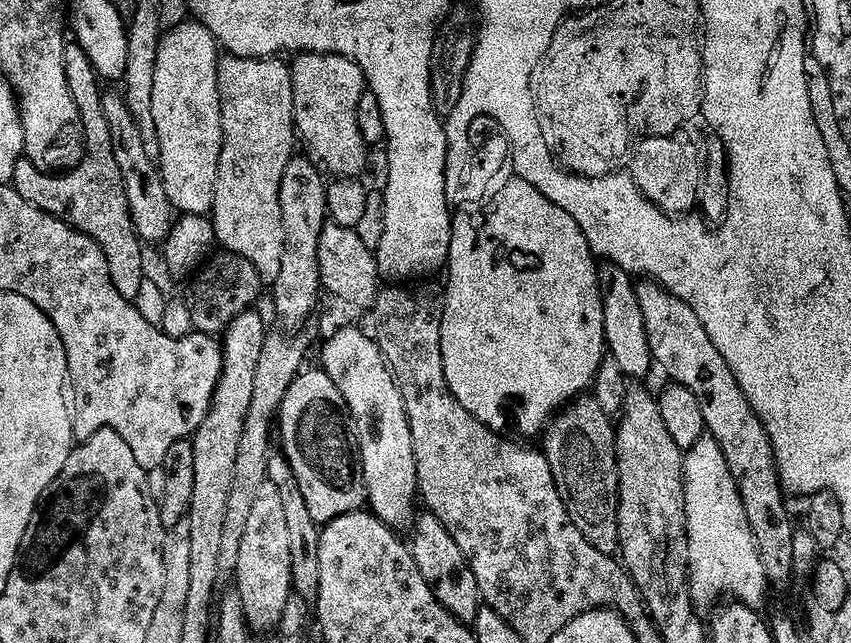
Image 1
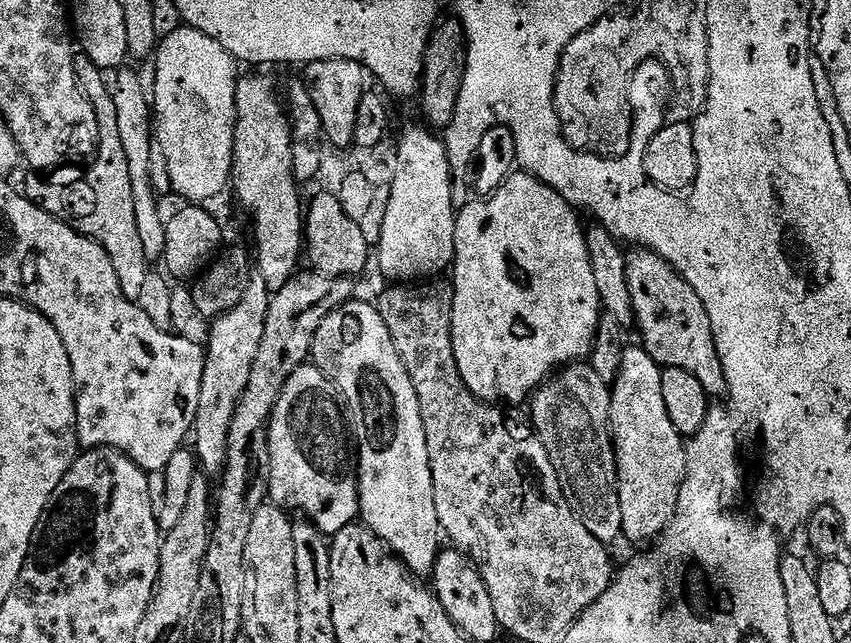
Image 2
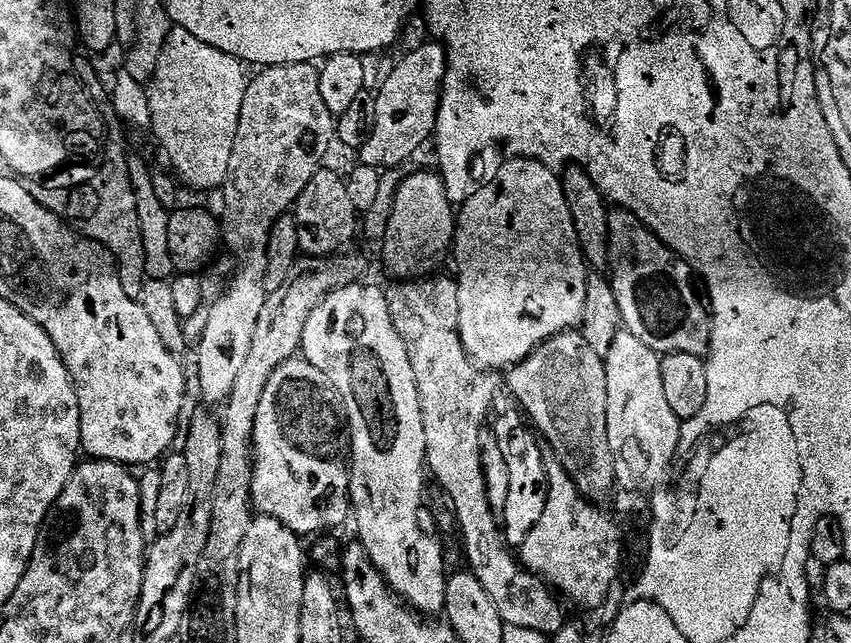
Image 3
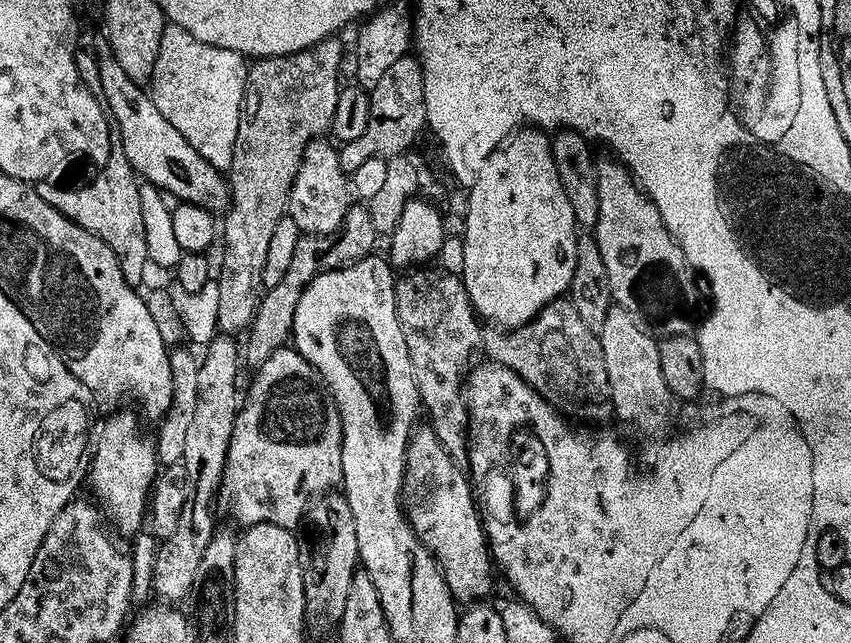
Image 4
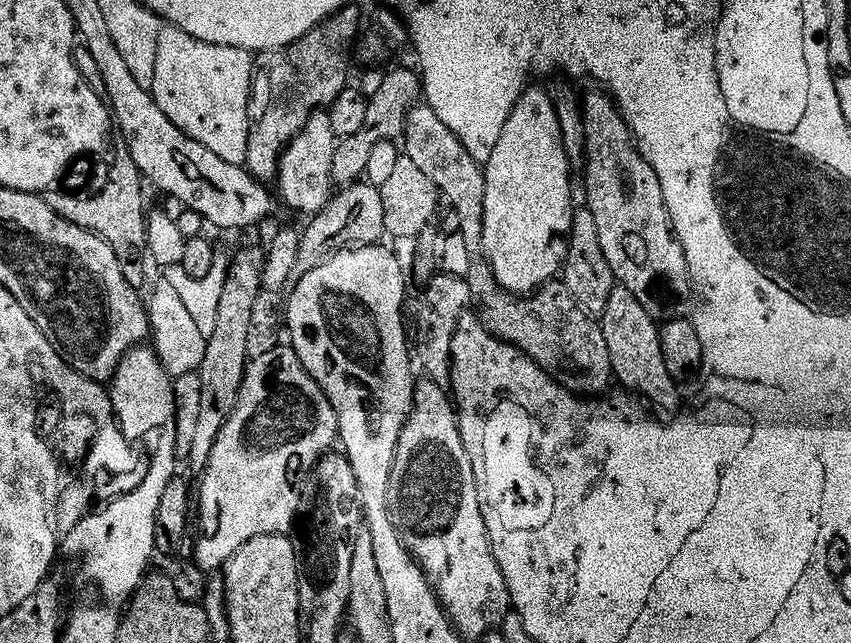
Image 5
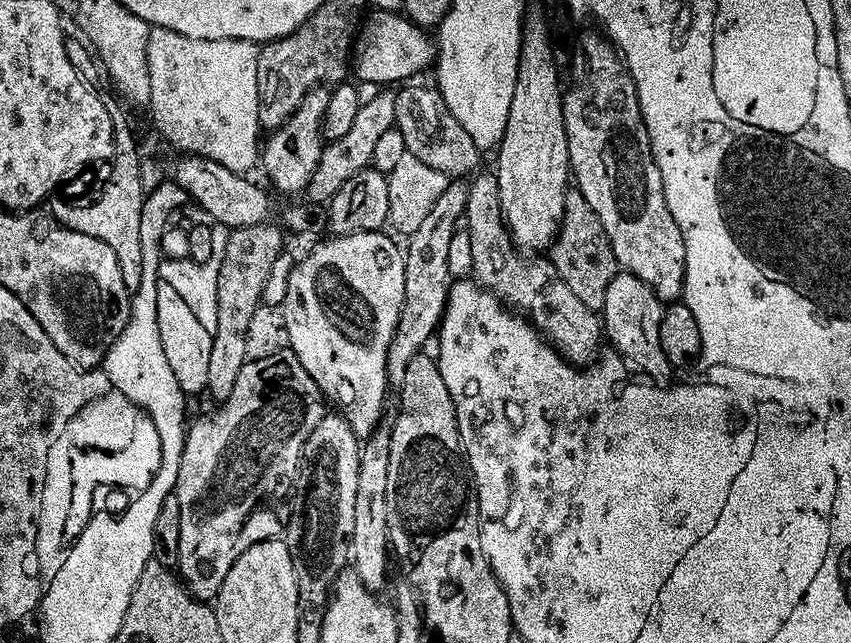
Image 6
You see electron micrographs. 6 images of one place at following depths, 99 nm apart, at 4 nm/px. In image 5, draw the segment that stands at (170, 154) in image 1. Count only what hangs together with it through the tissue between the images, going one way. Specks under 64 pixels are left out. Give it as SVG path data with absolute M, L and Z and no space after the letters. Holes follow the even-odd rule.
M161 27L158 34L158 63L154 66L154 86L150 89L162 114L182 130L194 142L202 142L206 150L214 150L218 158L231 164L246 165L246 146L250 121L248 106L252 102L252 78L254 75L253 53L234 46L218 46L202 42L180 28Z

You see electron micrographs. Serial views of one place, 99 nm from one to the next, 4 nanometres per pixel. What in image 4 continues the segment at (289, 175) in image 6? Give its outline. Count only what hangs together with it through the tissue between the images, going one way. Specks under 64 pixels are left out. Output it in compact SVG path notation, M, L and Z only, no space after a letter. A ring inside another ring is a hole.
M321 138L308 147L288 203L287 215L306 236L335 237L354 207L354 192L350 187L349 173L342 170L337 145L327 144L328 142Z

